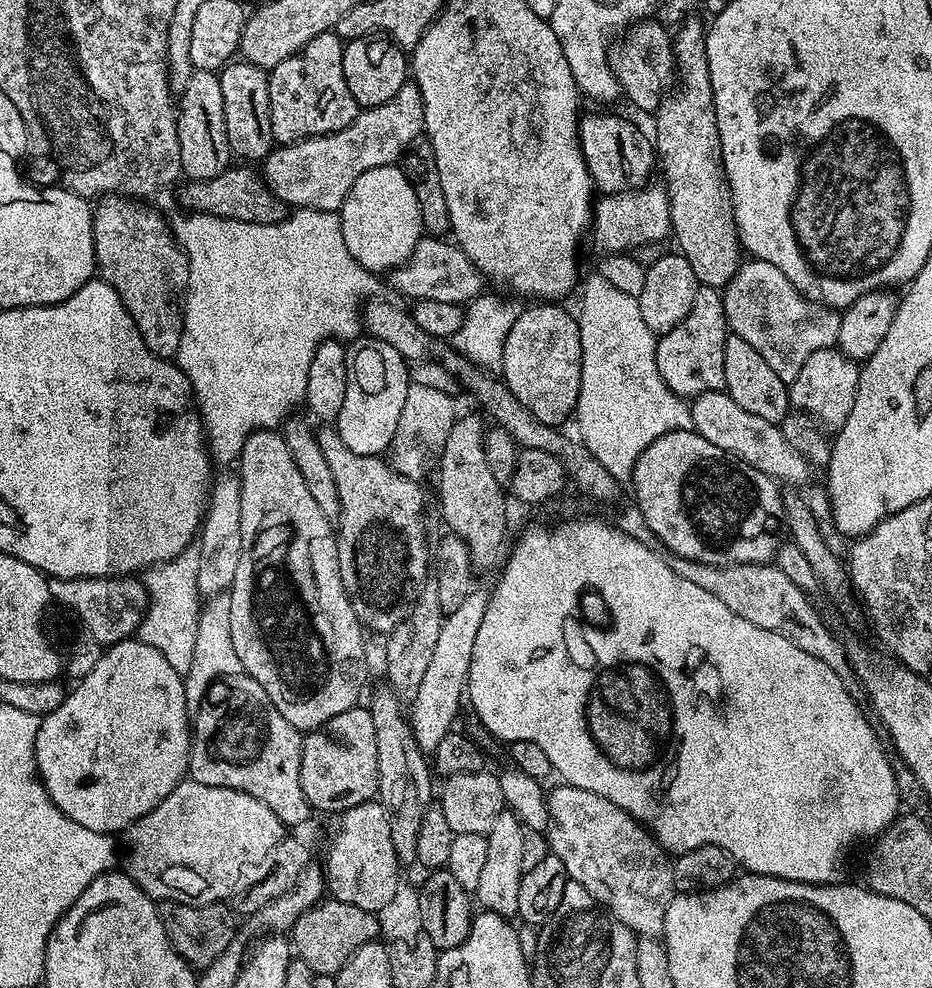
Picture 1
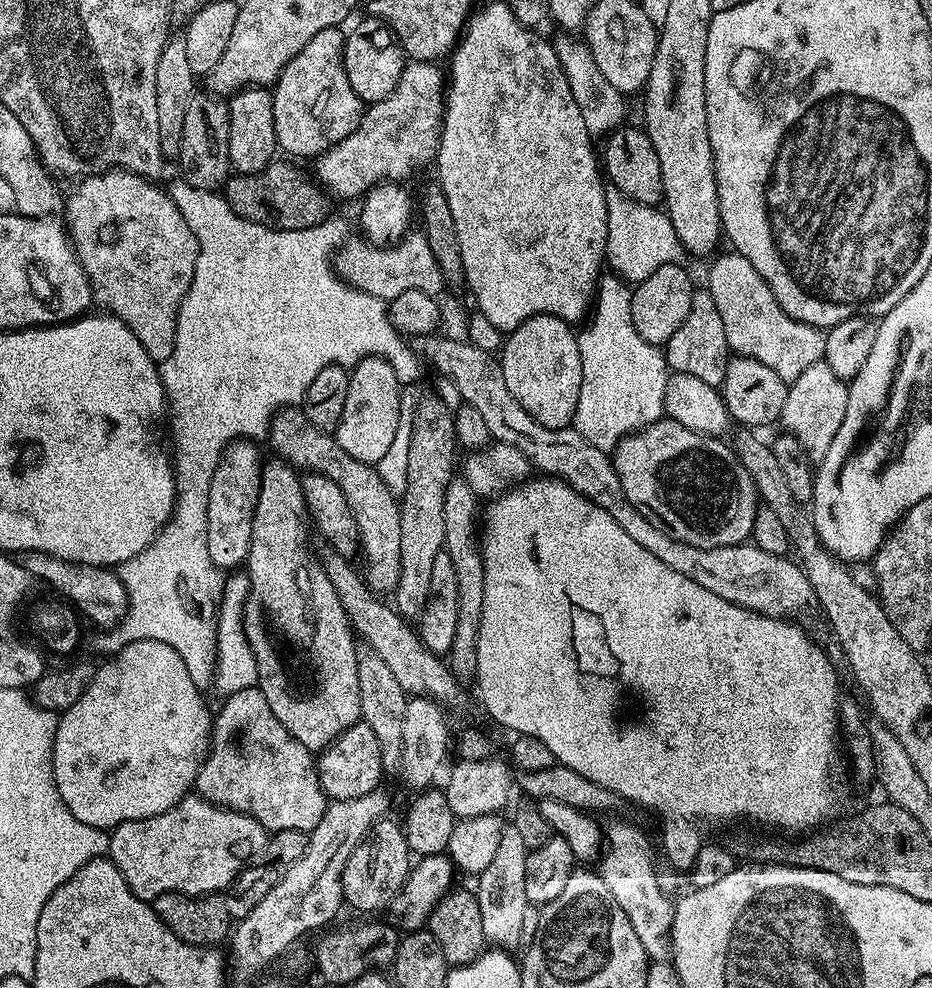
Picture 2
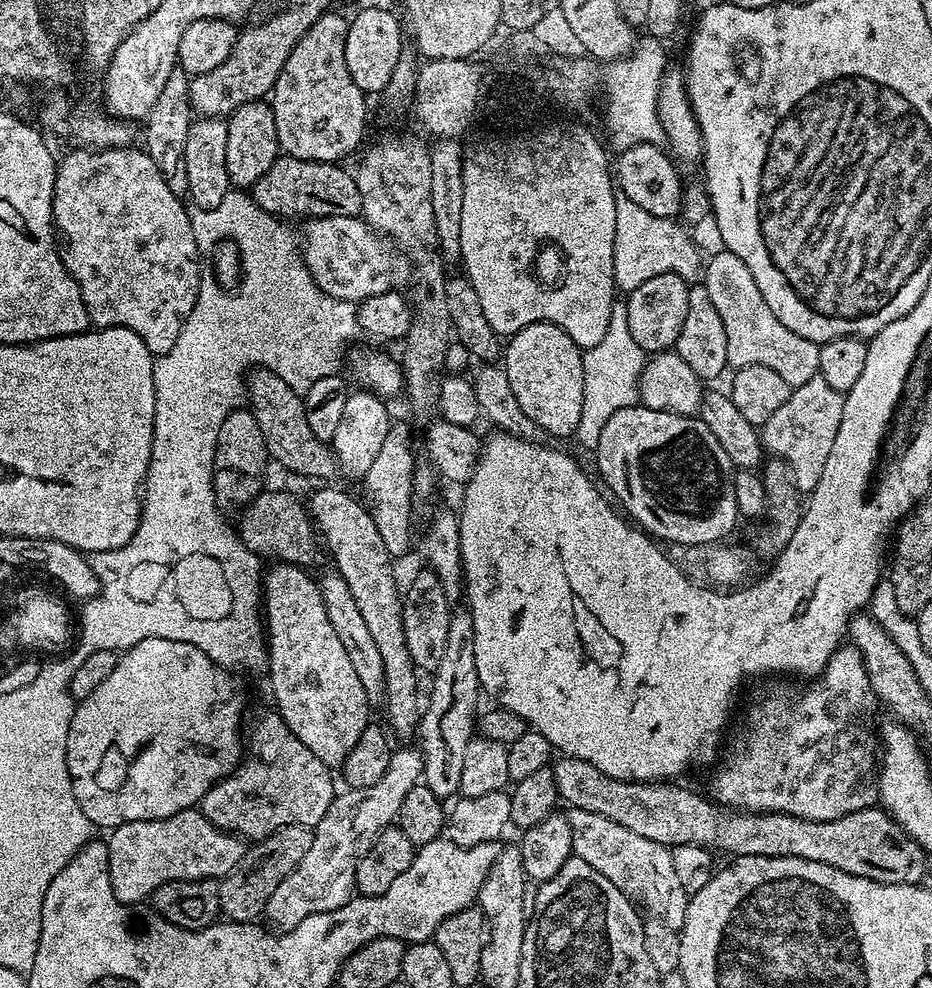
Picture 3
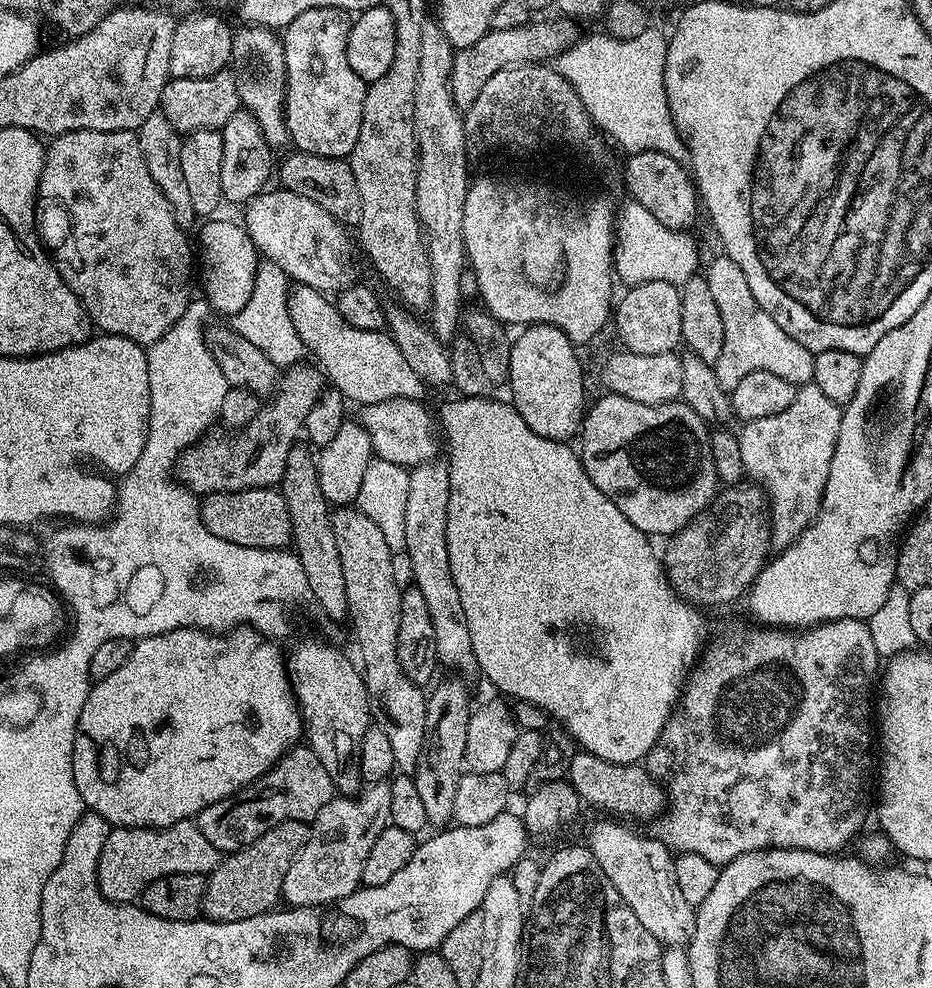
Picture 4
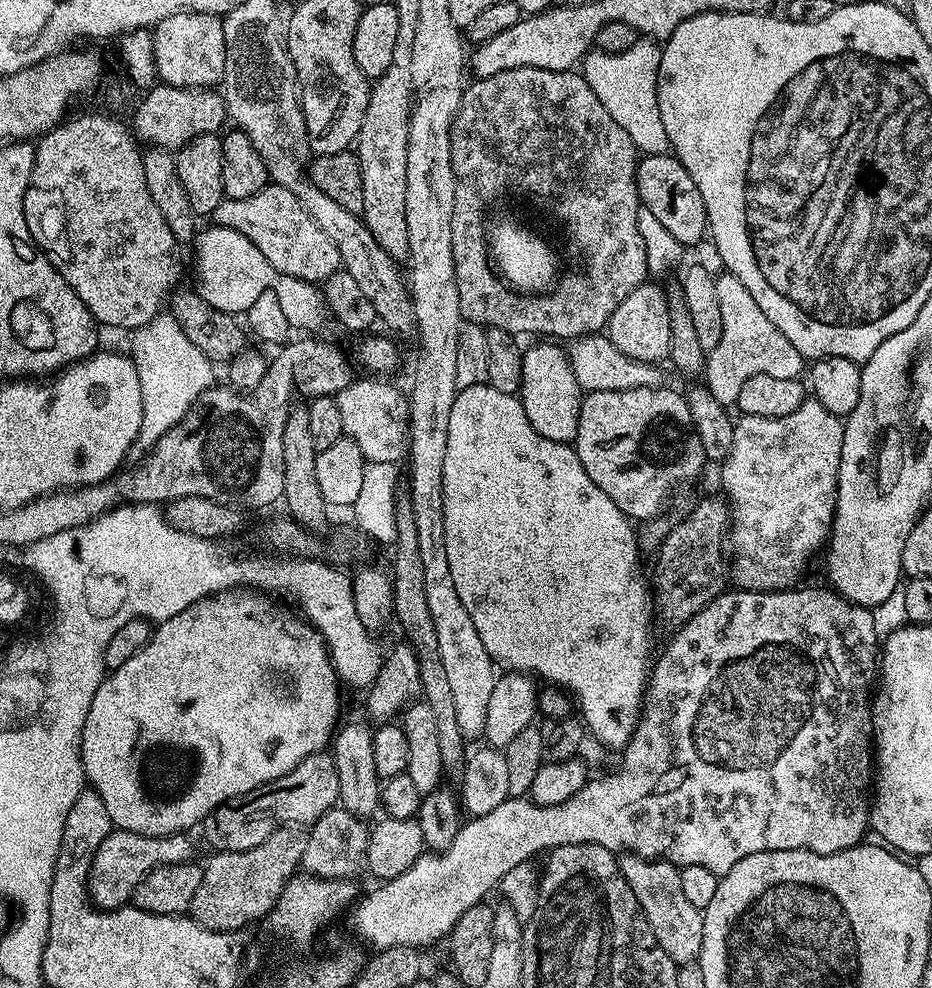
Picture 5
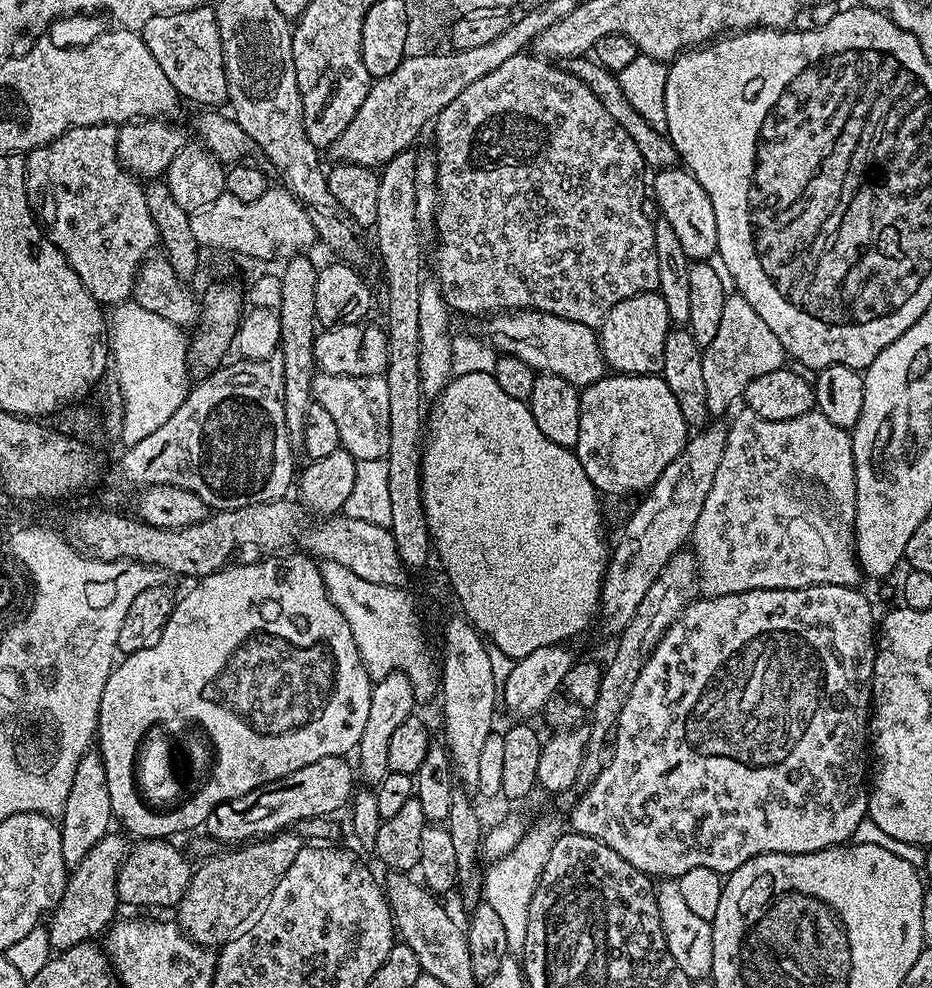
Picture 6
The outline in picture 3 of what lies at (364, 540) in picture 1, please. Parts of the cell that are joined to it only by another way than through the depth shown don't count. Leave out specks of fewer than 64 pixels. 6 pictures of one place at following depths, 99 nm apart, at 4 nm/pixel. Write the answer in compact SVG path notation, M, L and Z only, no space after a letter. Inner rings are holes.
M257 367L252 374L246 380L246 404L254 418L258 418L269 457L296 476L317 476L320 482L331 481L328 479L338 472L336 456L325 441L314 438L310 422L306 422L303 395L286 386L268 368Z

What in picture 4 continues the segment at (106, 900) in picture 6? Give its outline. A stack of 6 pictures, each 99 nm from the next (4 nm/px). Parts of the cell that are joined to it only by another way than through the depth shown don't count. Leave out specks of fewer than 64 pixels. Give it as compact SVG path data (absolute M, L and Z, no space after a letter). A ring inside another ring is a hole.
M179 820L168 828L122 828L113 827L112 833L106 838L106 842L100 851L98 858L98 886L102 894L108 900L116 904L131 904L139 901L141 894L154 882L163 876L174 874L195 874L195 876L207 877L220 865L222 853L202 834L202 830L192 820Z

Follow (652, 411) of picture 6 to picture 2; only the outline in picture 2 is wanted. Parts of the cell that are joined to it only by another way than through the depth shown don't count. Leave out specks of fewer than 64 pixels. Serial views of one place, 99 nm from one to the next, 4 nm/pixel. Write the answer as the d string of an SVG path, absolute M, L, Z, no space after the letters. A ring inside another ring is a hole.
M667 418L655 420L650 426L640 429L639 432L632 433L631 436L625 436L620 441L620 445L611 453L612 465L622 482L622 490L626 490L626 498L630 498L630 502L634 502L634 506L638 506L638 510L642 515L649 522L654 522L654 526L658 526L658 530L666 530L666 534L670 534L670 538L674 538L678 542L686 542L690 546L698 546L699 548L734 546L735 544L745 543L752 535L752 527L754 526L754 518L758 507L758 495L754 478L746 472L746 466L742 466L742 462L736 459L735 451L729 445L727 448L723 444L724 442L723 439L714 436L698 434L698 430L689 430L686 426L682 426L682 422L674 422Z

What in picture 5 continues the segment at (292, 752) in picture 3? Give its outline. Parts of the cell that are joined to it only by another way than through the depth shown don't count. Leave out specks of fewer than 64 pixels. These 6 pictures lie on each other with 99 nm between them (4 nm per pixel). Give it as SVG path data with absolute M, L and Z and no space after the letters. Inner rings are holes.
M327 751L315 752L282 778L271 780L261 788L218 805L205 818L202 831L216 852L250 850L270 838L270 834L283 824L315 824L322 814L337 807L338 798L338 770L335 769L335 762Z

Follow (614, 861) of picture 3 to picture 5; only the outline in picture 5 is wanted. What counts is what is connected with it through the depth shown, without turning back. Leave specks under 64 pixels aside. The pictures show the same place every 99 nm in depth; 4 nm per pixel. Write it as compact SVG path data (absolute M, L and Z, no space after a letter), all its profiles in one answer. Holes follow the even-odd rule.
M635 854L621 855L619 861L620 873L640 903L640 914L646 918L648 928L654 934L656 947L666 950L677 966L693 963L702 950L704 914L686 899L680 868L668 860L649 860L647 856Z

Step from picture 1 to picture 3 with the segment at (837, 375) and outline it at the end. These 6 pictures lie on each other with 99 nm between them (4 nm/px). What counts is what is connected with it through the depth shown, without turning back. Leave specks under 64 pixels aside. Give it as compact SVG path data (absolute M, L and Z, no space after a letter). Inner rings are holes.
M817 374L810 382L793 388L785 404L762 425L765 453L775 454L785 461L801 493L811 494L818 486L822 470L826 470L826 458L830 458L834 438L838 435L843 409L844 396Z

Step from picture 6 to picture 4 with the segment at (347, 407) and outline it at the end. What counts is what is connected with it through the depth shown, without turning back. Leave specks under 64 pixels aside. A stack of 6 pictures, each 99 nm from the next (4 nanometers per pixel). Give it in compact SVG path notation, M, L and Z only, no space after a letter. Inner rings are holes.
M394 398L390 401L365 404L359 409L359 422L366 430L366 434L370 434L372 451L379 459L385 460L386 462L394 462L398 466L411 470L417 468L420 464L425 464L427 460L433 459L437 455L436 432L438 436L438 428L437 425L436 428L432 425L432 416L423 408L424 406L419 400Z

